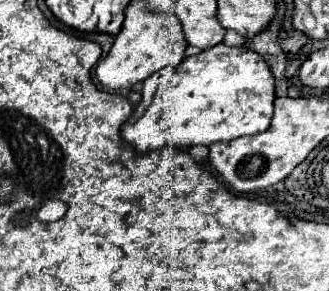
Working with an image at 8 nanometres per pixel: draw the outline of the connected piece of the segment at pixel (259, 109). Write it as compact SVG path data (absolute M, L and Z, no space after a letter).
M218 43L200 55L186 57L178 67L164 67L142 83L142 101L122 125L122 139L138 153L162 147L212 145L270 127L274 111L274 77L268 63L246 47Z

